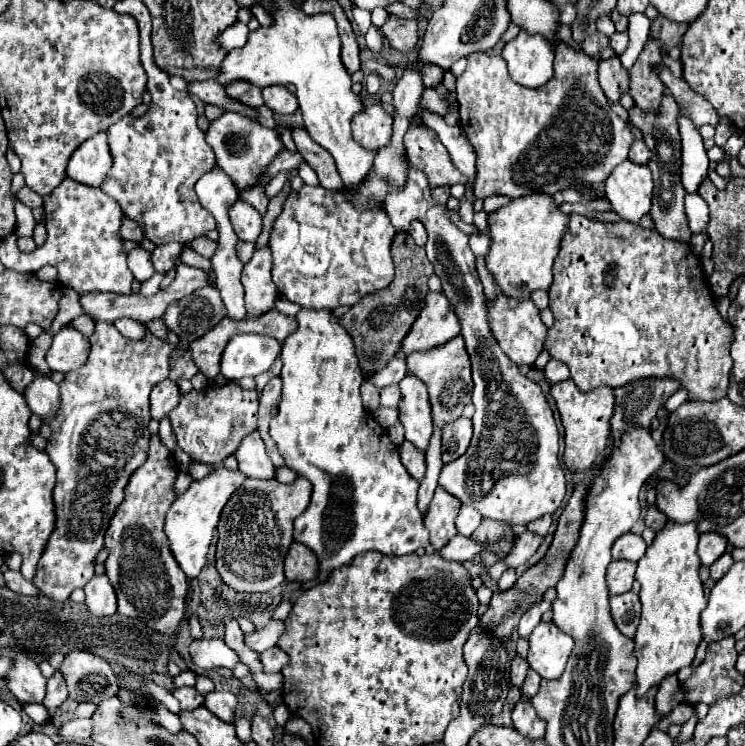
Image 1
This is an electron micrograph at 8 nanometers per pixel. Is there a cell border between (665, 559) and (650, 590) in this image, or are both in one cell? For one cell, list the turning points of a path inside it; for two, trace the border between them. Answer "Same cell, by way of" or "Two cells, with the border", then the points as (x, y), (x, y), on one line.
Same cell, by way of (657, 570)

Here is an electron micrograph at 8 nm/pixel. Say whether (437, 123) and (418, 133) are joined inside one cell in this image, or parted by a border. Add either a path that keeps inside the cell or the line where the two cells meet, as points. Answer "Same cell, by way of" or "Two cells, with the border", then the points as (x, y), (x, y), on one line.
Two cells, with the border (423, 122), (437, 133), (441, 142), (449, 151), (455, 168), (467, 178), (466, 184)

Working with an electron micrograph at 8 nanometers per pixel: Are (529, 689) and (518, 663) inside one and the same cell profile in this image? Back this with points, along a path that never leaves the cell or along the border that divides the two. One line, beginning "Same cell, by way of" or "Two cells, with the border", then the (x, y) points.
Two cells, with the border (521, 691), (521, 688), (524, 686), (525, 683), (525, 678), (528, 669), (530, 667)

